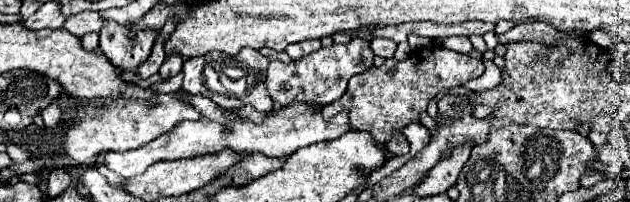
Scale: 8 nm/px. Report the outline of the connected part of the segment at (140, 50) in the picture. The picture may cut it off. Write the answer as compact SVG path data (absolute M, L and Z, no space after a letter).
M107 20L103 24L103 30L99 32L103 54L119 70L139 68L149 58L155 42L155 34L151 34L151 30L145 30L143 34L139 34L135 42L127 38L127 30L129 26L121 26Z

